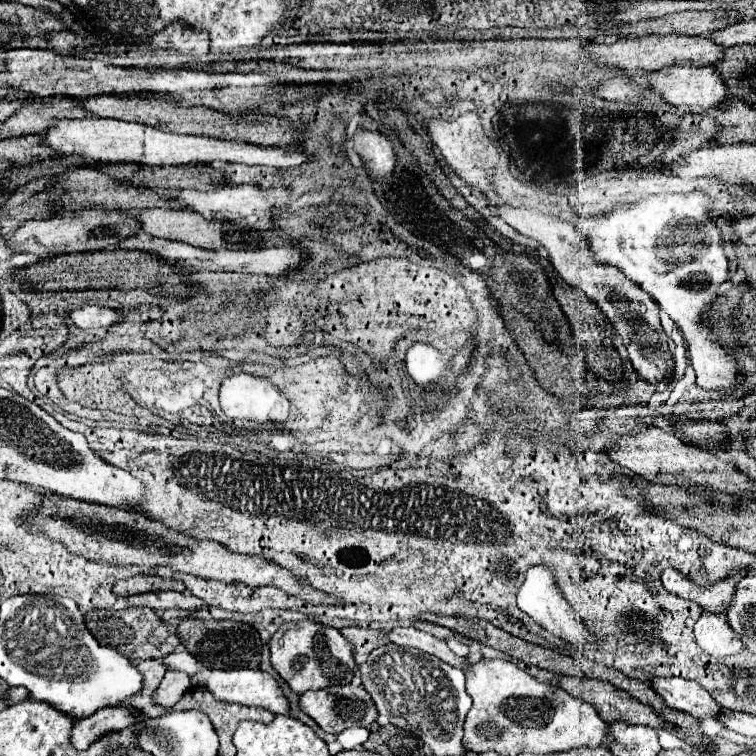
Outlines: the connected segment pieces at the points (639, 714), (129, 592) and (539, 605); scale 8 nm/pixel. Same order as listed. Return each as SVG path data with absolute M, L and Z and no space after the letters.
M562 676L558 686L572 694L574 698L582 698L588 704L592 704L598 714L608 722L632 722L638 726L652 726L656 732L668 730L648 706L642 702L636 702L626 690L620 690L608 682L600 682L594 678L574 678L574 676Z
M132 576L118 580L114 584L114 594L116 596L134 596L134 594L146 594L146 592L160 592L160 590L174 590L174 592L184 592L184 584L178 580L170 578L160 578L160 576Z
M532 566L528 572L526 572L526 578L518 590L518 608L522 612L526 612L530 618L534 618L538 624L542 624L546 630L550 630L552 634L568 640L570 644L574 646L584 646L588 642L596 642L596 638L592 638L592 634L588 634L586 626L576 620L572 608L568 606L568 602L562 598L560 590L556 588L556 582L554 582L554 576L550 572L548 566Z

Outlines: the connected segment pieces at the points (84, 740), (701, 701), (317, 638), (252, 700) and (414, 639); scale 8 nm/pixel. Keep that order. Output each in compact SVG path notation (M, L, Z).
M106 706L96 714L82 718L74 724L72 730L72 744L78 750L88 748L96 738L104 736L112 730L122 730L136 722L136 712L126 706Z
M656 678L652 688L664 698L672 708L692 714L694 718L714 718L718 720L724 714L724 708L694 680L686 678Z
M314 620L284 622L270 640L270 662L296 694L334 684L348 684L356 672L352 644L346 642L336 628L326 628Z
M240 668L240 670L202 670L194 676L190 676L190 686L200 686L222 702L236 702L236 704L242 704L242 706L262 706L262 708L266 708L274 714L288 714L288 700L280 692L276 680L262 670L248 670L248 668Z
M402 626L402 628L392 628L388 632L388 640L394 642L394 644L402 644L402 646L414 646L414 648L420 648L428 654L434 654L438 656L440 660L444 660L446 664L450 666L456 666L456 668L462 668L462 664L466 662L466 658L458 658L454 656L446 642L444 640L438 640L422 630L416 630L414 626Z

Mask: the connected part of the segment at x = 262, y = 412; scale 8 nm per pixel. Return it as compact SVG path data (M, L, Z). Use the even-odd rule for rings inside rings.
M244 372L224 378L224 382L220 386L220 404L222 404L222 410L226 416L248 418L248 420L254 420L260 424L266 424L266 422L282 424L288 420L288 414L290 414L290 400L268 378L244 374Z

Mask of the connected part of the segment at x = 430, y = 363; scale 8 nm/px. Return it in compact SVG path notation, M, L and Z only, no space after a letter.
M414 342L406 352L406 368L412 380L426 388L438 384L446 374L446 360L444 354L428 344L428 342Z

